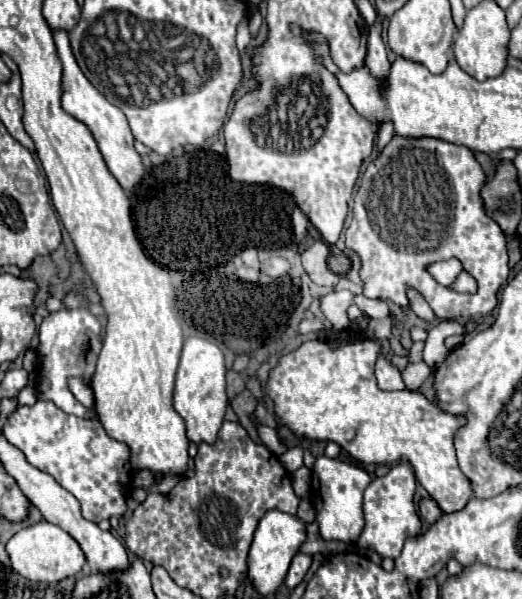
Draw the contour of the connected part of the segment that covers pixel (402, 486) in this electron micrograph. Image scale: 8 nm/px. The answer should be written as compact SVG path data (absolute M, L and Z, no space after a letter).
M406 461L392 467L388 475L376 477L364 491L366 527L356 545L364 549L372 549L380 557L396 559L404 547L404 541L410 537L418 537L422 529L422 521L414 505L414 493L416 493L416 477L412 465Z

